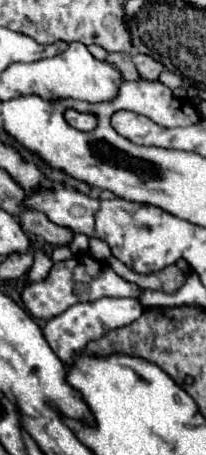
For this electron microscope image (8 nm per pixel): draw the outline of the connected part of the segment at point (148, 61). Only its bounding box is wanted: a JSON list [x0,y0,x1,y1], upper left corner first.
[133,54,163,80]

